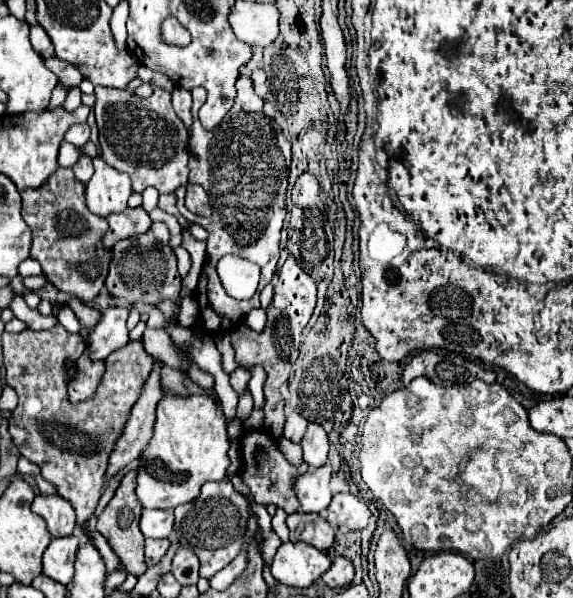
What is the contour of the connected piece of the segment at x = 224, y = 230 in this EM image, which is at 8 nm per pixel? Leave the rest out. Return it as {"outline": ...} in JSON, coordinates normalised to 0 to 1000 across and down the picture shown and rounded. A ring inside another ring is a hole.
{"outline":[[[417,127],[414,134],[414,164],[410,164],[410,174],[407,181],[400,184],[400,197],[379,211],[375,217],[358,217],[347,204],[346,186],[347,181],[358,172],[361,154],[356,147],[344,145],[333,152],[335,157],[335,181],[333,191],[337,191],[337,207],[333,207],[333,217],[330,217],[330,304],[337,308],[351,308],[361,324],[368,328],[368,341],[372,341],[372,361],[361,368],[361,365],[351,365],[351,361],[340,361],[337,355],[330,355],[323,348],[323,311],[309,314],[302,324],[309,328],[309,351],[316,361],[323,361],[330,371],[344,371],[351,375],[361,388],[365,388],[365,398],[361,398],[361,441],[351,455],[351,465],[347,465],[347,478],[344,478],[344,488],[347,492],[358,492],[361,495],[361,512],[372,525],[382,525],[382,535],[379,538],[368,538],[368,525],[351,525],[354,532],[354,548],[361,548],[365,555],[389,555],[393,548],[403,548],[410,545],[414,538],[421,538],[435,518],[449,515],[452,512],[452,488],[473,472],[476,465],[476,455],[483,448],[483,435],[487,435],[487,395],[490,395],[490,381],[494,381],[494,368],[497,368],[497,358],[501,358],[501,348],[497,348],[497,338],[501,338],[501,298],[504,298],[504,274],[508,274],[508,251],[494,244],[504,244],[497,241],[490,221],[480,221],[476,217],[476,204],[469,207],[469,224],[466,217],[459,214],[438,214],[435,211],[424,211],[417,207],[417,201],[403,201],[407,194],[421,197],[445,197],[445,194],[455,194],[459,187],[459,164],[452,164],[445,154],[442,154],[442,137],[435,127]],[[393,425],[410,425],[410,428],[421,428],[435,438],[449,438],[455,445],[455,472],[452,472],[452,482],[445,488],[442,498],[435,502],[410,502],[403,498],[386,468],[382,468],[382,458],[375,455],[379,452],[379,438],[393,428]]]}

